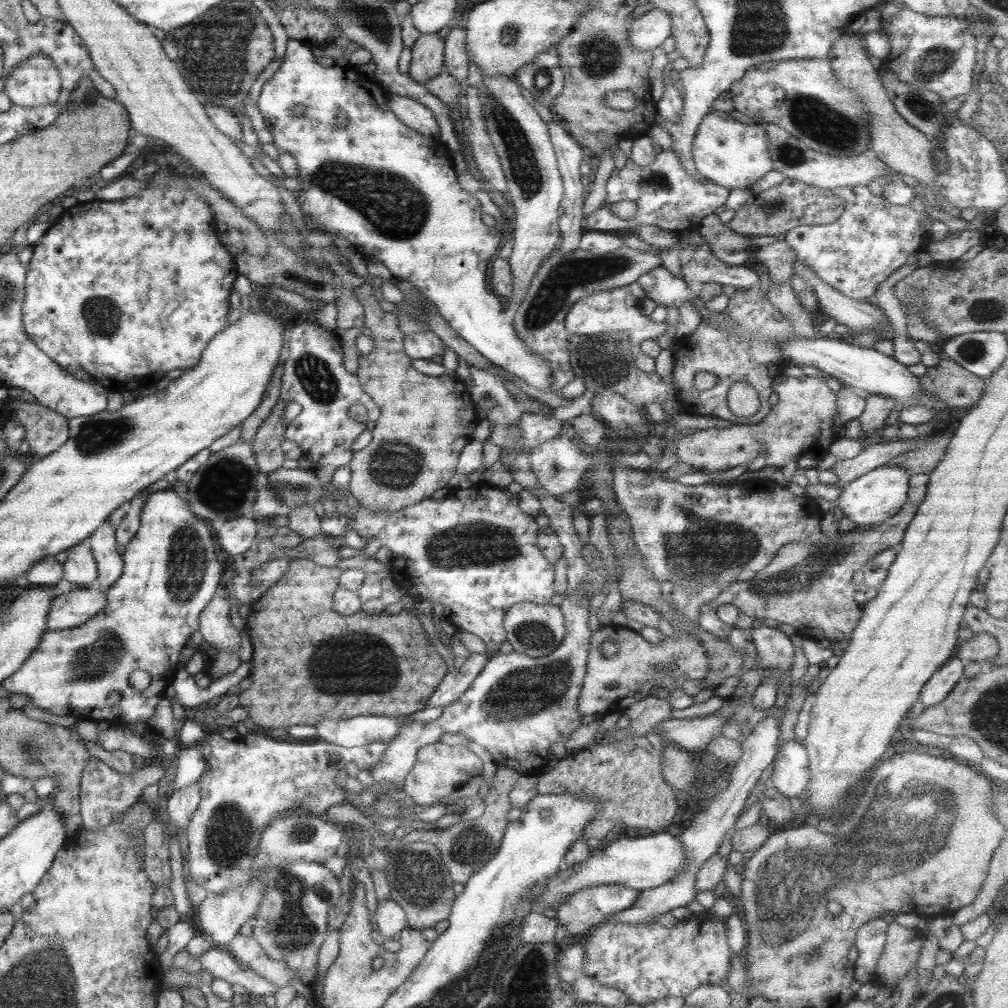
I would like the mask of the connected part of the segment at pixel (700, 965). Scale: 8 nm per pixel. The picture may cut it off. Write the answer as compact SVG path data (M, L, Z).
M708 910L699 914L691 913L691 917L677 921L670 928L651 921L637 925L619 921L601 922L587 932L585 943L581 945L584 974L601 986L621 991L629 1003L640 1006L667 996L683 998L701 985L719 986L729 973L732 954L727 946L724 921L713 918Z

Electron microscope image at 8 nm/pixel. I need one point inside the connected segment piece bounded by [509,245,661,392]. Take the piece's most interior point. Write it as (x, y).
(560, 280)

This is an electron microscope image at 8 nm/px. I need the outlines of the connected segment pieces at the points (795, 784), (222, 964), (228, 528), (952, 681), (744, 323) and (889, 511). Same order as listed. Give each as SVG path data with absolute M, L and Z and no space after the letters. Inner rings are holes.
M794 739L781 744L778 748L779 752L772 761L768 783L787 798L804 796L805 785L809 779L806 751L801 742Z
M211 947L194 958L199 961L201 971L211 975L212 979L224 980L230 985L240 986L258 1001L263 995L274 994L277 990L277 986L273 986L271 982L263 980L251 970L239 967L237 961L223 948Z
M237 517L225 521L212 535L227 554L235 556L251 546L257 525L253 518Z
M953 657L931 674L917 698L917 701L923 705L923 709L937 705L951 693L953 686L963 677L963 667L963 663L957 657Z
M759 288L736 290L735 294L728 298L727 306L721 314L729 316L729 322L733 322L739 328L739 335L725 333L715 325L711 325L711 321L701 319L698 327L689 336L674 338L670 348L673 357L671 385L679 402L677 412L727 420L727 414L723 413L725 393L735 381L747 381L757 393L759 408L755 414L742 417L742 420L727 420L727 422L731 422L731 425L756 423L769 413L773 400L773 382L782 374L784 368L789 366L782 358L780 349L785 338L793 333L791 325L789 319L783 317L769 300L760 294ZM697 372L715 374L717 376L715 385L703 391L695 389L693 376Z
M892 462L855 477L840 489L837 508L857 526L875 525L893 516L907 501L908 477L905 469Z

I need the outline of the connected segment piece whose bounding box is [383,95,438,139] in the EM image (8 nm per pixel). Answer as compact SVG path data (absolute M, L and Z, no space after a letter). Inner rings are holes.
M386 95L383 98L399 122L425 138L436 139L438 126L434 114L427 107L407 97Z

